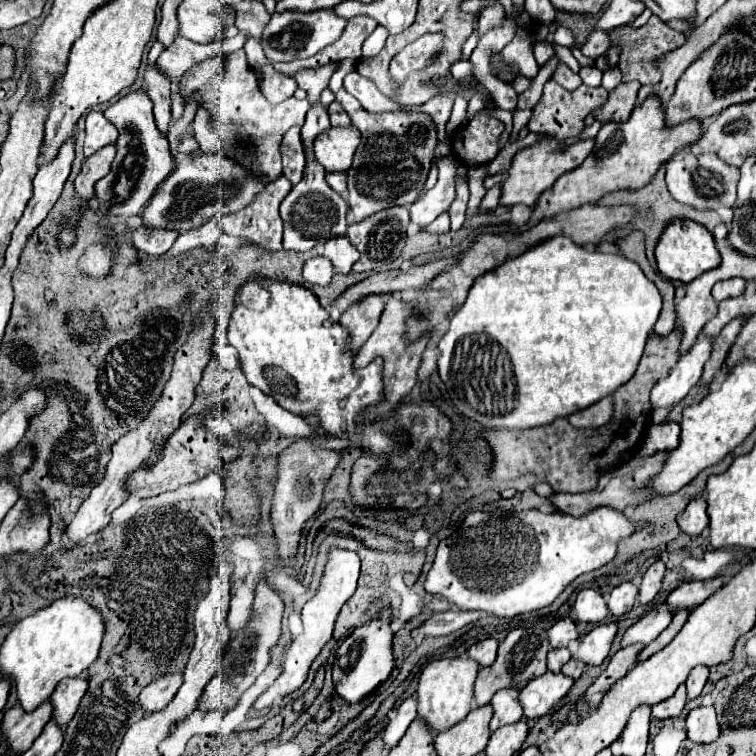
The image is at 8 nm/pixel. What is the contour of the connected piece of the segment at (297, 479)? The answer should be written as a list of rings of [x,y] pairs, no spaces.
[[[298,438],[292,446],[278,456],[278,478],[276,478],[276,494],[272,500],[272,526],[278,538],[278,556],[284,564],[290,564],[290,556],[296,554],[296,546],[300,540],[300,530],[304,522],[320,508],[322,490],[328,482],[332,470],[336,468],[340,458],[340,450],[328,450],[314,444],[310,438]]]

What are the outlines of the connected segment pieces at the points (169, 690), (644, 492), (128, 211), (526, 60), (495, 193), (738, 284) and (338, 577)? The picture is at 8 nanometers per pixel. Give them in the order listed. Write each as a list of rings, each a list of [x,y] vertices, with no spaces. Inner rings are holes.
[[[182,672],[166,674],[142,690],[140,704],[144,708],[144,714],[154,714],[160,712],[164,706],[168,706],[168,702],[178,692],[178,686],[182,686],[182,675]]]
[[[654,454],[650,458],[630,458],[628,462],[624,462],[618,470],[610,470],[604,476],[600,476],[598,486],[594,490],[588,492],[580,492],[580,494],[554,494],[552,496],[552,504],[562,510],[568,512],[572,516],[582,516],[598,506],[608,506],[608,508],[616,508],[616,510],[624,510],[628,506],[636,506],[642,504],[650,498],[650,482],[652,478],[664,468],[668,460],[668,454]]]
[[[136,90],[122,96],[116,104],[110,104],[104,116],[118,126],[118,152],[112,162],[112,170],[108,176],[96,182],[96,204],[100,212],[110,216],[138,216],[156,186],[170,174],[172,170],[172,154],[168,150],[168,140],[158,132],[152,116],[152,100],[146,90]]]
[[[518,28],[514,40],[498,56],[502,58],[504,66],[518,66],[520,76],[534,78],[540,68],[532,54],[532,44],[534,44],[534,38],[526,30]]]
[[[494,184],[488,192],[486,192],[486,196],[484,196],[484,200],[482,200],[482,204],[480,204],[480,210],[484,212],[484,210],[492,210],[492,206],[498,206],[498,202],[500,202],[500,192],[502,190],[502,184]]]
[[[728,278],[728,280],[722,280],[722,282],[714,284],[712,294],[714,294],[716,302],[722,302],[722,300],[726,300],[726,298],[734,298],[734,296],[742,294],[744,288],[746,288],[744,278]]]
[[[336,546],[330,548],[328,562],[326,562],[324,574],[320,578],[318,590],[316,590],[316,594],[302,608],[302,632],[284,648],[284,652],[282,652],[282,664],[280,664],[280,668],[282,668],[280,676],[274,680],[274,684],[270,688],[266,688],[258,696],[258,700],[252,704],[252,710],[272,708],[282,698],[286,698],[288,694],[292,694],[294,690],[298,690],[304,684],[312,660],[318,656],[318,652],[322,650],[322,646],[332,638],[332,628],[334,628],[334,622],[336,622],[336,616],[338,616],[342,604],[356,590],[358,572],[360,572],[360,558],[358,558],[358,554],[354,550],[342,550],[342,548],[336,548]]]

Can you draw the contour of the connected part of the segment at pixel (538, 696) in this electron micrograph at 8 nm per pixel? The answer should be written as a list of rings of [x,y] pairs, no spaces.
[[[542,674],[528,682],[524,690],[520,690],[520,704],[524,708],[524,716],[528,720],[538,720],[548,714],[572,688],[574,680],[564,674]]]

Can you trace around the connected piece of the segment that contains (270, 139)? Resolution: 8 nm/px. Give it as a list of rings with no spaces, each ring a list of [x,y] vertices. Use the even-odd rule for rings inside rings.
[[[244,50],[228,54],[226,74],[222,78],[214,76],[204,88],[190,92],[184,100],[184,106],[188,106],[190,102],[198,104],[196,118],[192,122],[192,132],[200,144],[200,150],[206,154],[222,152],[242,168],[260,172],[264,176],[264,182],[274,182],[282,176],[282,136],[292,126],[302,126],[306,112],[312,106],[308,98],[288,98],[280,104],[270,104],[258,86],[258,76],[254,68],[246,62]]]

